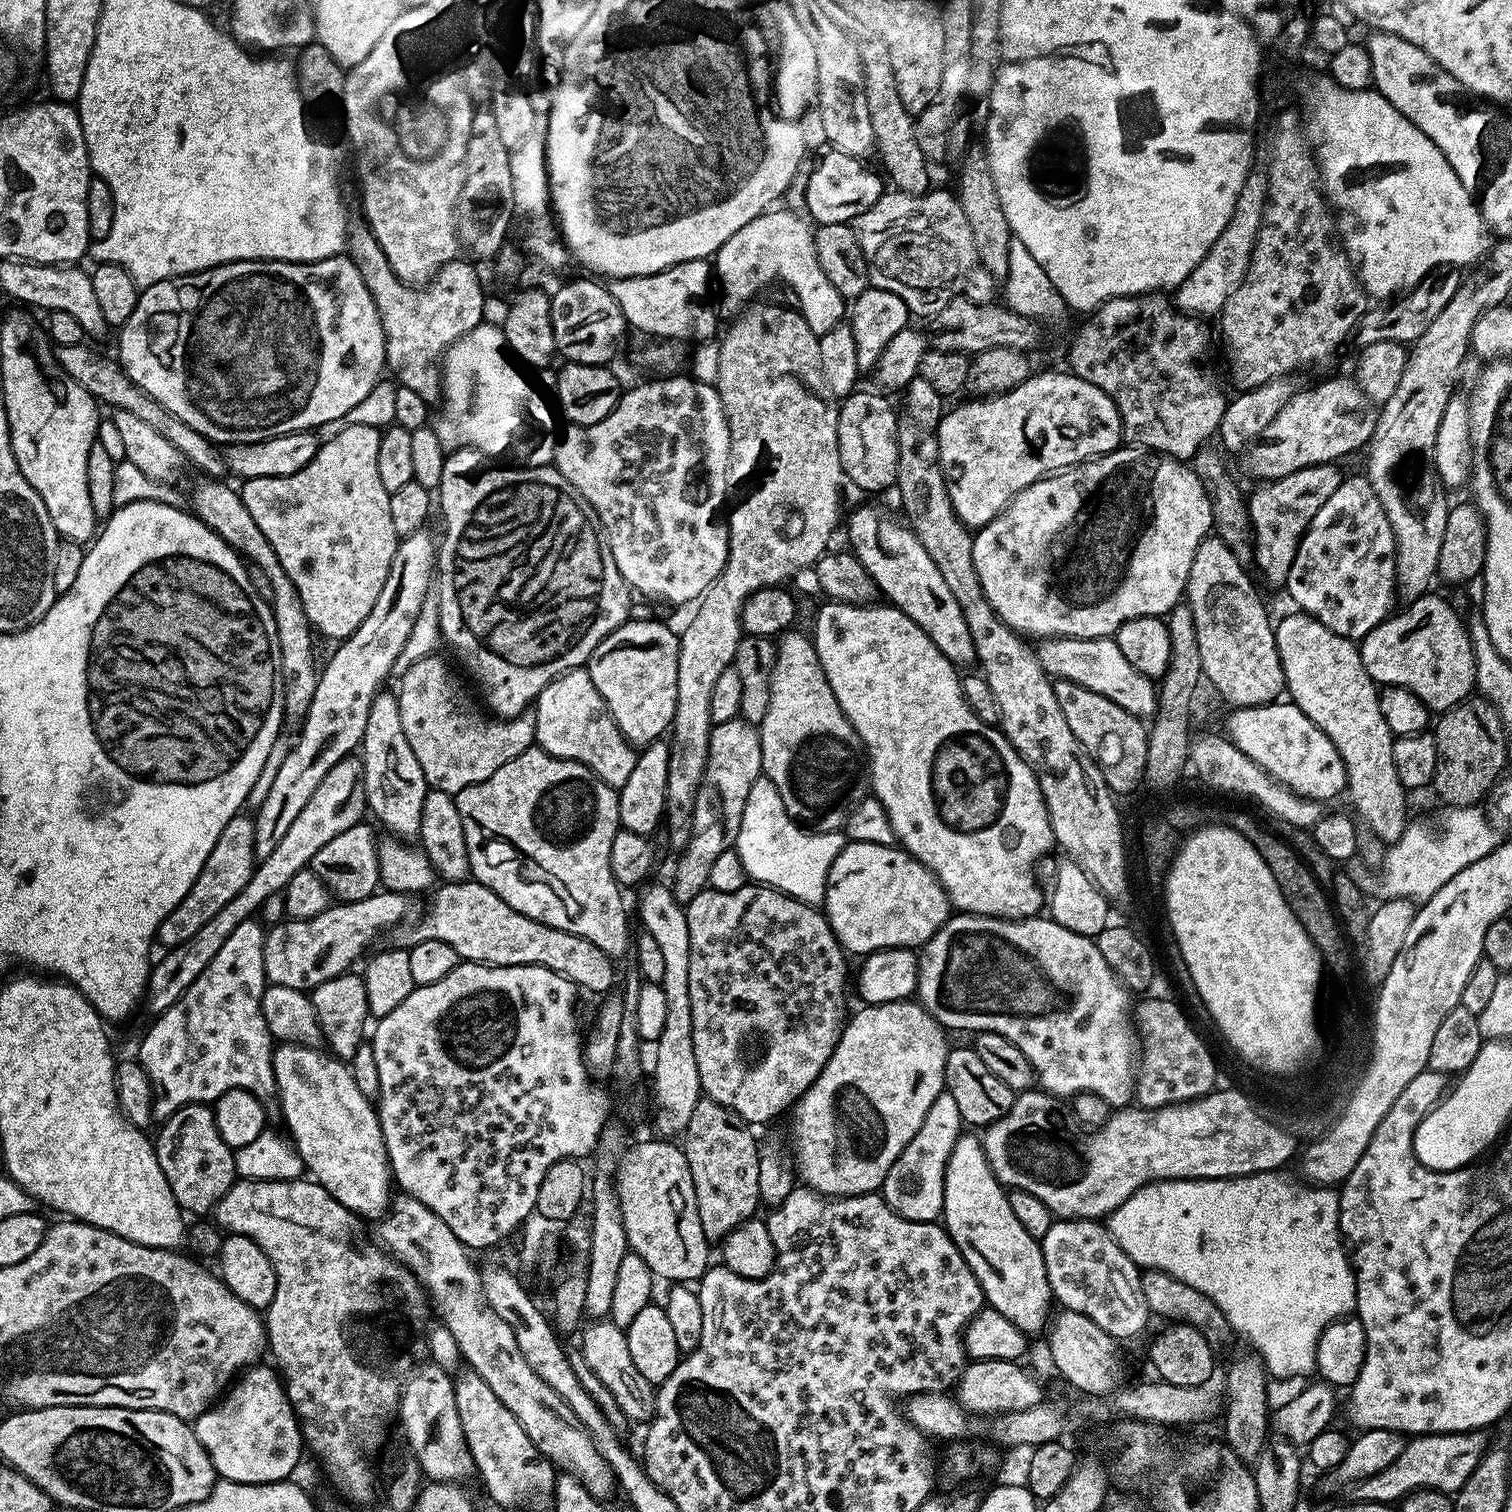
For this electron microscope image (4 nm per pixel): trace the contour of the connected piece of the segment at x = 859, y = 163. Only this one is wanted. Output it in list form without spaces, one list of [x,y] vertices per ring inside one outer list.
[[[828,150],[828,153],[817,162],[816,169],[807,173],[808,186],[804,192],[803,207],[808,208],[807,215],[817,225],[846,224],[855,221],[857,216],[870,210],[870,206],[874,206],[874,202],[878,202],[878,198],[884,195],[886,185],[880,181],[881,173],[876,173],[864,164],[867,163],[859,156]]]

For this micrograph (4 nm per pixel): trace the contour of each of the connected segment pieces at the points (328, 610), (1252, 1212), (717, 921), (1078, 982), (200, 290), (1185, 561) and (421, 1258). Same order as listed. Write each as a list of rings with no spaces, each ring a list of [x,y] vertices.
[[[348,425],[346,430],[342,430],[334,438],[323,441],[320,449],[314,454],[314,458],[310,458],[310,462],[306,462],[306,466],[302,466],[302,470],[298,470],[298,474],[286,474],[282,478],[245,480],[238,488],[246,509],[250,510],[251,517],[254,518],[263,534],[266,534],[267,541],[274,548],[290,581],[300,592],[302,606],[305,608],[306,618],[309,619],[312,628],[319,635],[321,632],[322,635],[329,636],[332,642],[342,641],[350,634],[354,634],[354,630],[358,630],[358,626],[362,626],[366,614],[370,614],[370,610],[374,610],[374,602],[378,602],[378,594],[382,594],[382,582],[386,582],[386,574],[390,574],[390,562],[396,553],[398,537],[394,534],[394,521],[390,519],[389,492],[386,490],[386,486],[382,486],[382,478],[378,478],[380,433],[381,429],[374,425]]]
[[[1283,1171],[1259,1172],[1249,1176],[1234,1176],[1230,1180],[1158,1180],[1155,1184],[1146,1184],[1122,1202],[1107,1217],[1106,1227],[1118,1246],[1141,1269],[1157,1268],[1174,1278],[1178,1282],[1186,1282],[1186,1286],[1194,1286],[1206,1298],[1213,1300],[1222,1310],[1228,1320],[1233,1333],[1237,1337],[1245,1336],[1257,1356],[1264,1360],[1264,1367],[1268,1369],[1269,1377],[1288,1380],[1291,1376],[1308,1376],[1316,1372],[1316,1351],[1318,1338],[1326,1326],[1335,1320],[1347,1317],[1356,1306],[1356,1274],[1352,1270],[1349,1253],[1342,1239],[1340,1230],[1340,1197],[1331,1187],[1309,1186],[1300,1182],[1296,1185]]]
[[[755,882],[745,883],[743,888],[739,888],[733,892],[723,892],[722,890],[714,890],[713,888],[707,887],[686,905],[686,911],[688,914],[688,925],[690,926],[690,1006],[692,1007],[692,1017],[694,1018],[694,1058],[698,1061],[700,1091],[707,1099],[718,1102],[730,1110],[734,1110],[734,1114],[741,1116],[748,1125],[757,1126],[756,1124],[764,1124],[767,1120],[774,1119],[783,1108],[791,1109],[796,1101],[803,1096],[807,1088],[816,1081],[818,1074],[834,1054],[836,1043],[839,1042],[840,1034],[844,1031],[846,1023],[846,1012],[844,1016],[844,991],[848,988],[848,964],[844,961],[846,959],[846,953],[840,947],[840,943],[836,941],[836,936],[828,924],[828,917],[824,915],[819,907],[804,904],[802,901],[793,898],[793,896],[787,896],[784,892],[779,892],[777,888],[761,886]]]
[[[952,914],[944,925],[928,939],[919,953],[920,973],[916,979],[915,995],[924,1009],[945,1029],[953,1030],[961,1024],[970,1034],[993,1032],[1006,1038],[1018,1048],[1029,1060],[1038,1084],[1045,1092],[1057,1098],[1071,1098],[1081,1094],[1091,1094],[1102,1098],[1113,1109],[1119,1110],[1133,1099],[1134,1089],[1138,1084],[1138,1028],[1130,1009],[1134,1000],[1128,988],[1121,983],[1119,977],[1112,972],[1099,950],[1097,941],[1091,936],[1074,934],[1074,930],[1066,930],[1057,920],[1051,918],[1029,918],[1027,920],[1001,920],[998,916],[973,916],[971,914]]]
[[[347,255],[331,256],[325,260],[315,260],[312,264],[295,264],[294,262],[286,262],[285,260],[235,260],[229,264],[220,264],[217,268],[208,268],[204,272],[192,272],[189,276],[175,276],[169,280],[162,282],[154,282],[154,286],[143,289],[138,298],[138,302],[134,306],[134,314],[130,314],[130,318],[119,329],[120,332],[120,353],[118,359],[124,365],[126,374],[134,381],[142,390],[146,390],[146,394],[150,394],[150,398],[154,398],[158,402],[162,402],[162,406],[166,406],[166,410],[170,410],[170,414],[174,414],[178,418],[182,418],[182,422],[186,422],[186,426],[190,426],[190,430],[198,430],[198,434],[205,436],[207,440],[212,441],[217,446],[227,446],[229,444],[249,444],[250,442],[262,442],[270,438],[278,438],[282,434],[290,434],[291,432],[306,432],[309,430],[318,430],[326,422],[331,422],[336,418],[345,415],[348,410],[353,410],[378,383],[386,372],[386,346],[384,345],[384,327],[380,321],[380,315],[376,309],[374,298],[370,294],[370,290],[366,286],[366,282],[362,278],[362,274],[358,270],[358,266]]]
[[[1121,446],[1104,456],[1095,456],[1094,459],[1086,460],[1075,468],[1065,468],[1023,488],[985,528],[979,529],[973,535],[972,558],[986,602],[996,612],[997,618],[1003,624],[1007,624],[1013,632],[1023,634],[1025,637],[1036,636],[1035,638],[1077,636],[1083,640],[1099,640],[1115,637],[1116,631],[1134,618],[1167,617],[1172,607],[1181,603],[1195,551],[1205,536],[1212,531],[1210,499],[1206,496],[1202,482],[1187,463],[1146,448]]]
[[[403,1194],[393,1199],[386,1215],[379,1221],[375,1239],[393,1260],[407,1268],[424,1289],[427,1299],[440,1311],[439,1319],[454,1334],[460,1355],[467,1367],[476,1372],[494,1390],[494,1395],[526,1430],[530,1442],[545,1460],[551,1460],[561,1473],[574,1477],[592,1496],[608,1498],[618,1485],[606,1460],[594,1450],[590,1435],[578,1422],[574,1410],[530,1370],[530,1362],[518,1350],[512,1327],[488,1304],[484,1297],[481,1269],[471,1260],[469,1249],[456,1237],[454,1230],[422,1202]]]

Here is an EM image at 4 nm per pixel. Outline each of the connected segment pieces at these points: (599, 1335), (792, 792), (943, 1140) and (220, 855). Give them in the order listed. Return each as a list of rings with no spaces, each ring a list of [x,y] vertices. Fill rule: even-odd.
[[[608,1318],[597,1319],[587,1328],[588,1325],[582,1332],[584,1341],[579,1341],[578,1344],[584,1352],[587,1365],[594,1370],[594,1374],[606,1389],[610,1390],[629,1421],[651,1421],[653,1414],[656,1413],[656,1388],[646,1378],[642,1378],[642,1374],[638,1374],[638,1366],[634,1366],[634,1358],[630,1358],[627,1331]]]
[[[789,630],[783,633],[776,644],[776,661],[772,667],[772,677],[770,678],[770,704],[766,706],[766,718],[762,718],[762,722],[758,726],[760,745],[762,746],[762,772],[763,775],[768,777],[770,782],[774,782],[778,794],[782,794],[782,802],[786,806],[788,813],[792,815],[793,820],[817,832],[835,833],[837,830],[843,829],[852,809],[855,808],[861,800],[865,799],[866,760],[862,755],[862,745],[856,731],[846,718],[842,708],[838,706],[838,702],[834,698],[834,690],[830,690],[830,682],[826,682],[826,674],[818,662],[815,643],[813,643],[809,637],[807,640],[802,633],[796,631],[797,630]]]
[[[947,1090],[938,1094],[930,1106],[930,1111],[926,1113],[926,1118],[922,1118],[922,1126],[918,1126],[918,1134],[910,1138],[906,1150],[890,1166],[890,1170],[884,1179],[882,1195],[884,1201],[894,1209],[898,1215],[907,1220],[935,1221],[944,1210],[944,1175],[946,1174],[946,1162],[950,1156],[950,1150],[954,1148],[954,1142],[962,1134],[962,1121],[958,1114],[958,1106],[954,1098],[950,1098]]]
[[[237,814],[226,822],[226,830],[218,834],[218,842],[214,842],[214,850],[210,850],[210,858],[206,858],[194,886],[190,886],[186,898],[182,898],[182,902],[178,902],[178,906],[174,906],[157,926],[156,940],[161,949],[177,948],[182,942],[190,942],[190,938],[194,938],[194,934],[198,934],[198,930],[202,930],[202,926],[206,926],[206,922],[210,922],[210,918],[214,918],[214,914],[218,914],[218,910],[222,910],[222,906],[226,906],[226,902],[250,882],[258,863],[254,850],[256,821],[251,815],[244,815]]]

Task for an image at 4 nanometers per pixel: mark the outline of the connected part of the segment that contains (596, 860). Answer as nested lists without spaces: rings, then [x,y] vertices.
[[[533,746],[527,748],[522,754],[518,754],[518,758],[506,762],[506,766],[498,766],[498,770],[494,770],[494,774],[486,778],[486,782],[466,786],[466,790],[455,793],[455,798],[458,814],[462,814],[462,834],[466,836],[466,850],[472,867],[471,875],[479,884],[494,890],[494,894],[498,894],[498,898],[502,898],[506,906],[514,906],[514,910],[518,910],[518,914],[526,914],[526,918],[534,918],[546,926],[554,926],[558,930],[566,930],[570,934],[586,938],[594,942],[598,950],[602,950],[613,958],[624,956],[627,952],[629,955],[630,936],[628,940],[628,912],[624,909],[623,896],[625,893],[621,885],[616,883],[616,876],[612,873],[612,843],[621,829],[617,789],[602,782],[602,778],[595,776],[582,762],[563,760],[545,752],[539,746]]]

